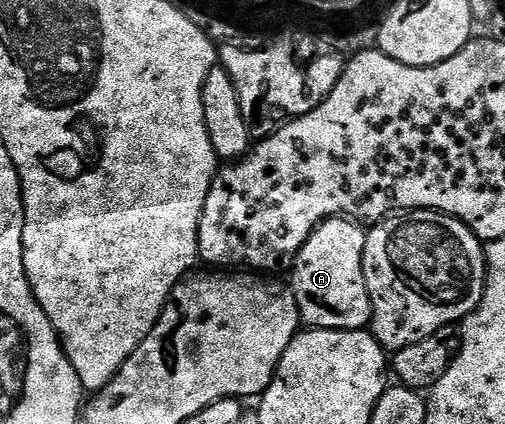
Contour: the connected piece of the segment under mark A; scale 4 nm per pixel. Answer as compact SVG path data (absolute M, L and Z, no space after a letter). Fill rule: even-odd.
M343 217L327 219L296 254L290 286L296 293L301 320L322 331L359 331L372 322L372 302L364 276L366 231Z

